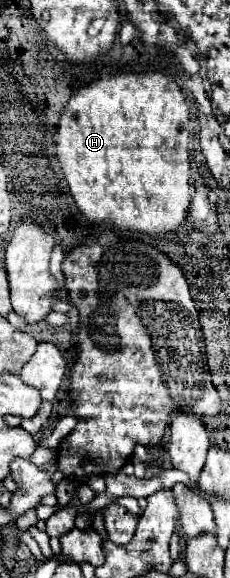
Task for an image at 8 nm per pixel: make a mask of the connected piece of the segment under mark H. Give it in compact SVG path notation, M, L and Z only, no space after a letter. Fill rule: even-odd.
M164 72L112 74L112 76L102 76L100 80L86 84L68 100L66 110L64 110L60 124L58 124L56 148L58 148L58 162L62 166L66 180L68 180L68 186L70 186L70 194L74 196L74 202L76 202L78 210L82 212L82 216L86 216L94 224L106 222L106 224L114 224L118 230L126 230L126 232L164 236L168 232L178 232L178 228L184 226L186 218L188 218L188 206L190 206L190 198L192 198L190 196L192 194L190 192L190 158L188 158L190 138L192 138L192 130L190 130L188 106L186 106L186 100L184 100L180 88L176 86L176 82L170 76L166 76Z

